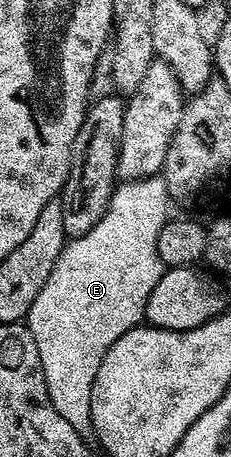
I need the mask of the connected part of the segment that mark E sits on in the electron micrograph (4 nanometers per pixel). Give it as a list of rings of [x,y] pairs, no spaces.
[[[161,175],[122,181],[110,196],[110,205],[100,223],[96,223],[92,231],[67,240],[60,251],[60,259],[56,259],[56,267],[52,267],[52,275],[48,275],[48,283],[40,287],[40,295],[32,299],[32,307],[25,315],[24,324],[32,331],[32,339],[36,339],[36,351],[40,351],[40,363],[52,407],[56,407],[56,411],[72,423],[77,433],[86,435],[94,429],[92,387],[104,355],[112,343],[120,339],[120,335],[143,324],[149,296],[164,272],[156,251],[156,239],[160,235],[160,227],[164,227],[168,219],[166,201],[168,194]]]

